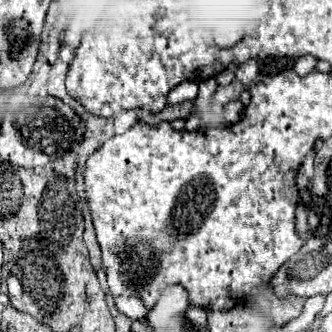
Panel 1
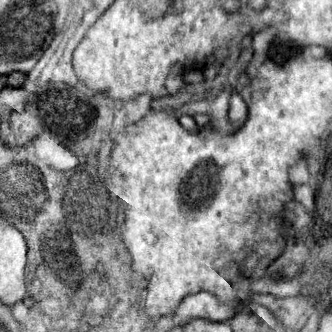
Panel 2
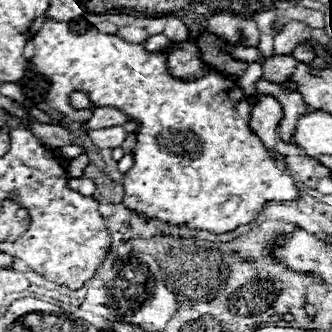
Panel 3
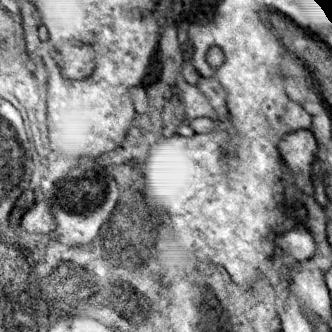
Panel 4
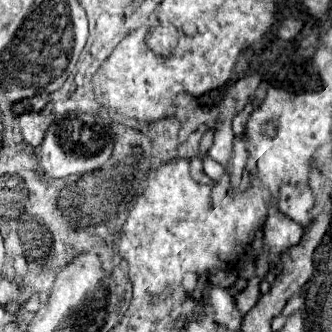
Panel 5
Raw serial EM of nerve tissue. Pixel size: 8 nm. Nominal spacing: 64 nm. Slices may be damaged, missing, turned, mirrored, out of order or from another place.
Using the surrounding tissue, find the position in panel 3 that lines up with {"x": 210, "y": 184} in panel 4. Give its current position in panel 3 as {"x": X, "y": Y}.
{"x": 186, "y": 170}

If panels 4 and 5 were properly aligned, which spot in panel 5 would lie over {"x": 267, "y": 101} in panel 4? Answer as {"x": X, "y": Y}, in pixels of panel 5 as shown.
{"x": 291, "y": 178}

